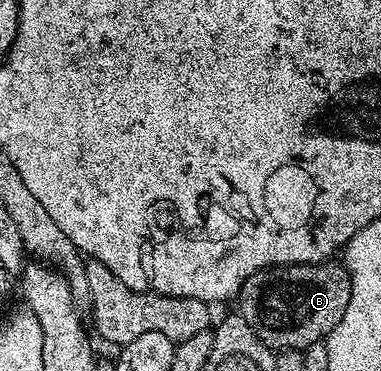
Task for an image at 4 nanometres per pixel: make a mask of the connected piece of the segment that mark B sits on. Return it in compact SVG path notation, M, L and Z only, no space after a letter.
M332 259L321 261L319 265L273 267L250 275L250 279L242 283L238 312L269 349L307 351L321 344L334 327L338 327L342 315L346 315L351 290L348 270Z

